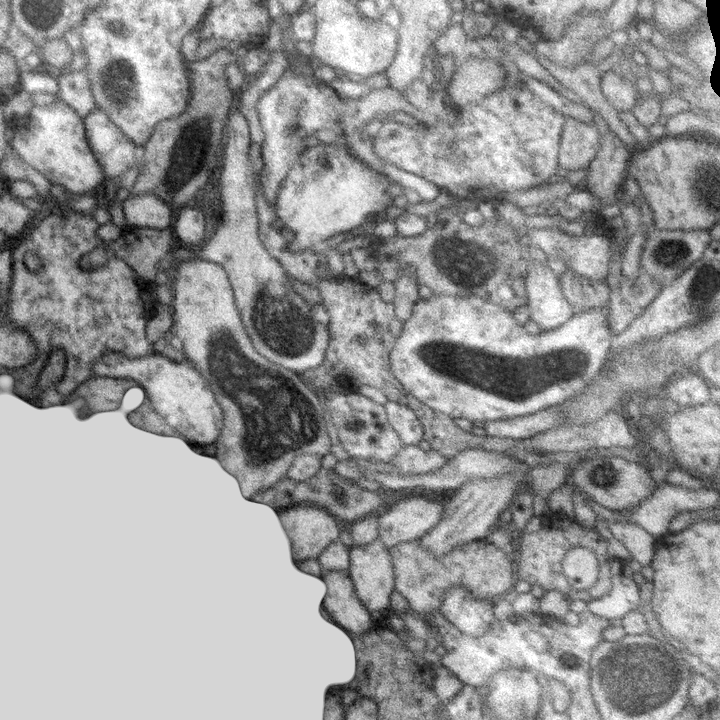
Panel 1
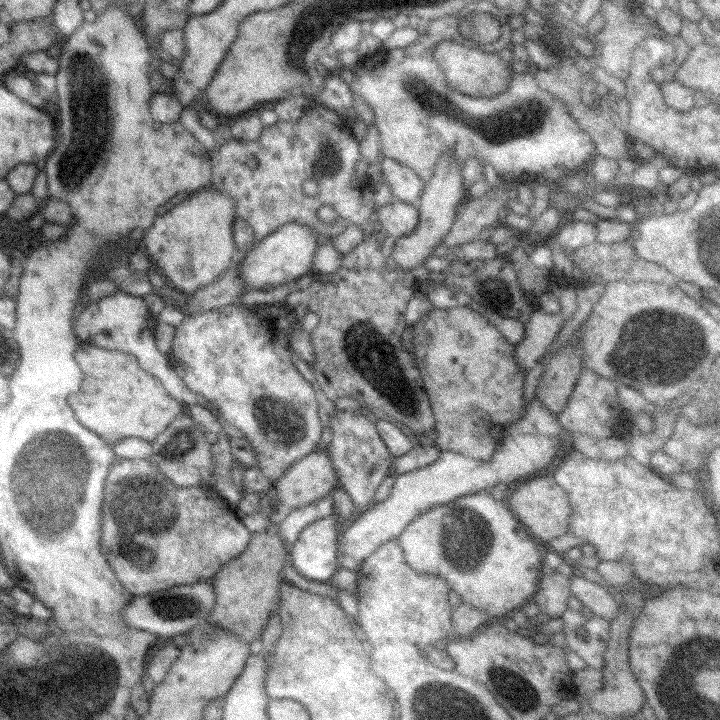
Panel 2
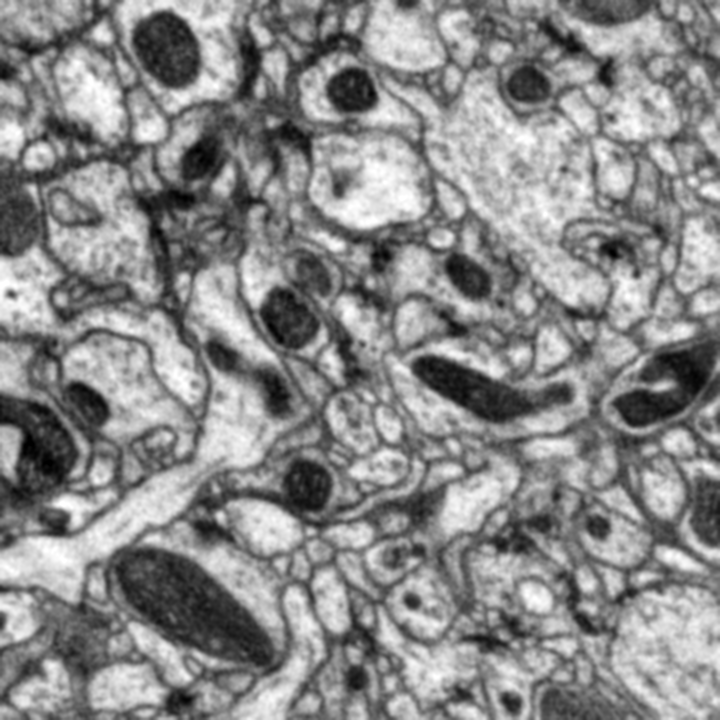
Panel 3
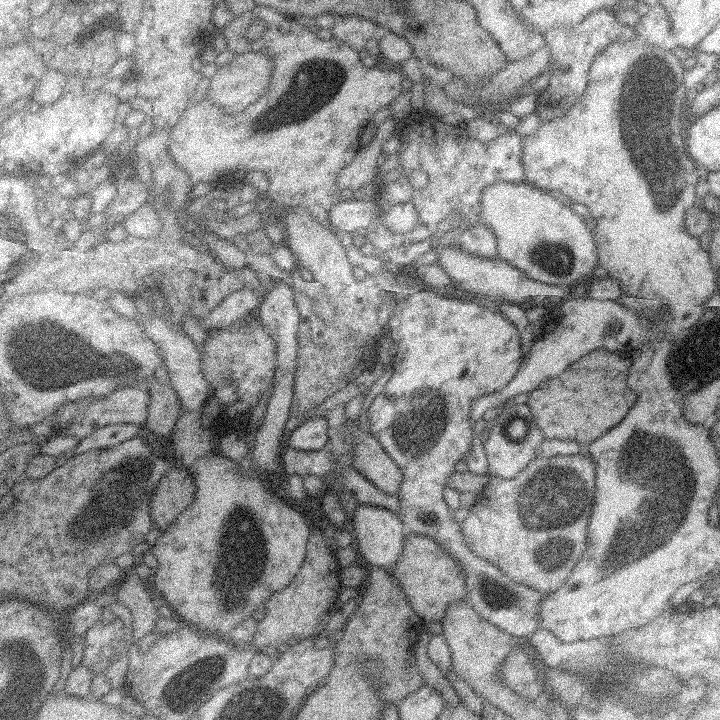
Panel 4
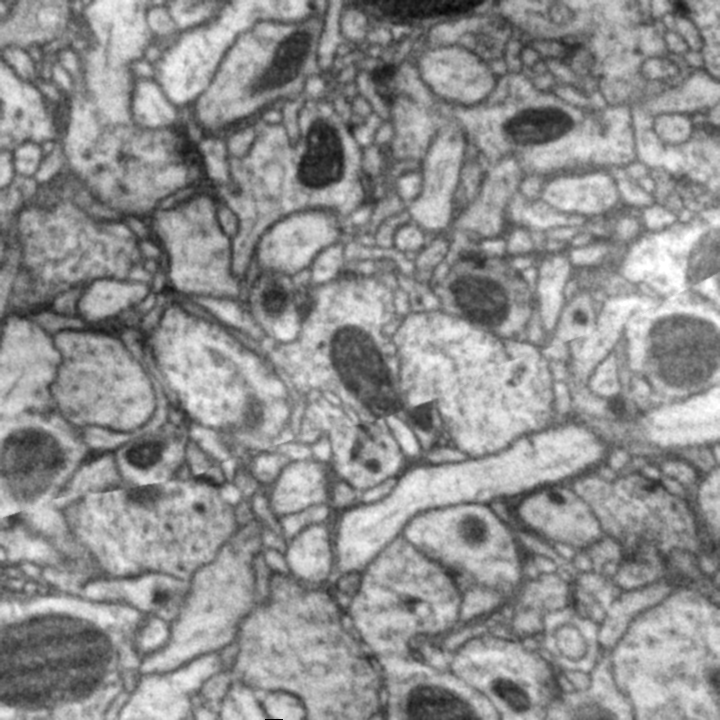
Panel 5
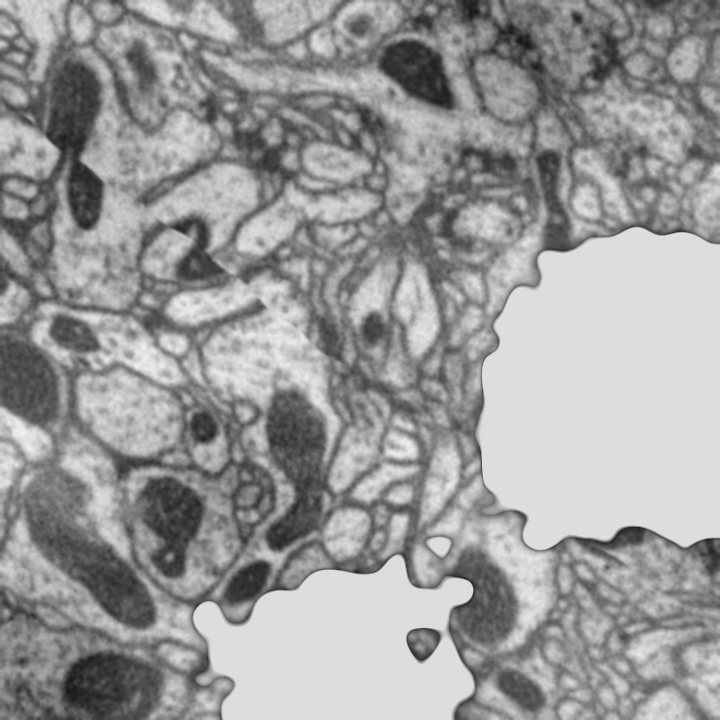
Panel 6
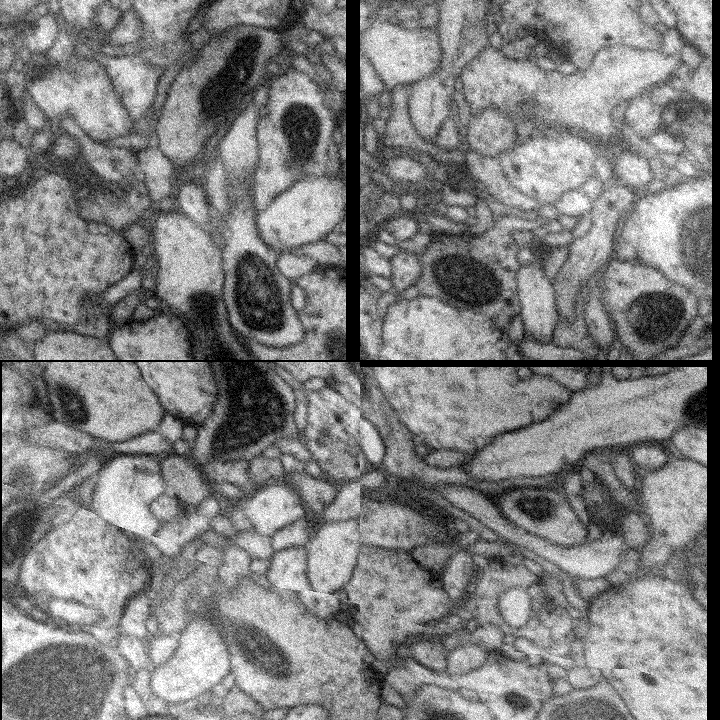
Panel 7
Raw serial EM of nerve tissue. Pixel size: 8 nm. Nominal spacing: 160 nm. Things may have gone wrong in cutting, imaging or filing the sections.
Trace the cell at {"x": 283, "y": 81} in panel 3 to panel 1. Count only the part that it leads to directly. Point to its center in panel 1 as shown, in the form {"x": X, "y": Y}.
{"x": 279, "y": 322}

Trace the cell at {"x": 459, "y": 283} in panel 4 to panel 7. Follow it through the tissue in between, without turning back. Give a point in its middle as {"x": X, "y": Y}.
{"x": 313, "y": 207}

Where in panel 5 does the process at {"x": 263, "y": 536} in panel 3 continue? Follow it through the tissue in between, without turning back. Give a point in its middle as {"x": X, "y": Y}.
{"x": 304, "y": 483}

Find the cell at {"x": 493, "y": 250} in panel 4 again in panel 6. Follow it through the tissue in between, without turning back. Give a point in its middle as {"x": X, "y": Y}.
{"x": 259, "y": 236}

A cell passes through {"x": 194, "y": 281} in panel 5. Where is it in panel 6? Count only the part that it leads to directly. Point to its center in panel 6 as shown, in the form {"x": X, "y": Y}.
{"x": 198, "y": 217}

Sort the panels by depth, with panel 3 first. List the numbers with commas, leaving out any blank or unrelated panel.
3, 1, 7, 5, 2, 4, 6

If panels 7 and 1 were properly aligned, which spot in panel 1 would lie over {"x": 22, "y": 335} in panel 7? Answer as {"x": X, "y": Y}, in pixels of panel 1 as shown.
{"x": 50, "y": 394}

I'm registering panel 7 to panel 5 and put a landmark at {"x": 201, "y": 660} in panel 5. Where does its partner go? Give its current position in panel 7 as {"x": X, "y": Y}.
{"x": 220, "y": 680}

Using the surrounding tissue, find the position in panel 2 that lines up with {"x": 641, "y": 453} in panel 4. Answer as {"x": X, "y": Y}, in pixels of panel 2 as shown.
{"x": 61, "y": 455}

